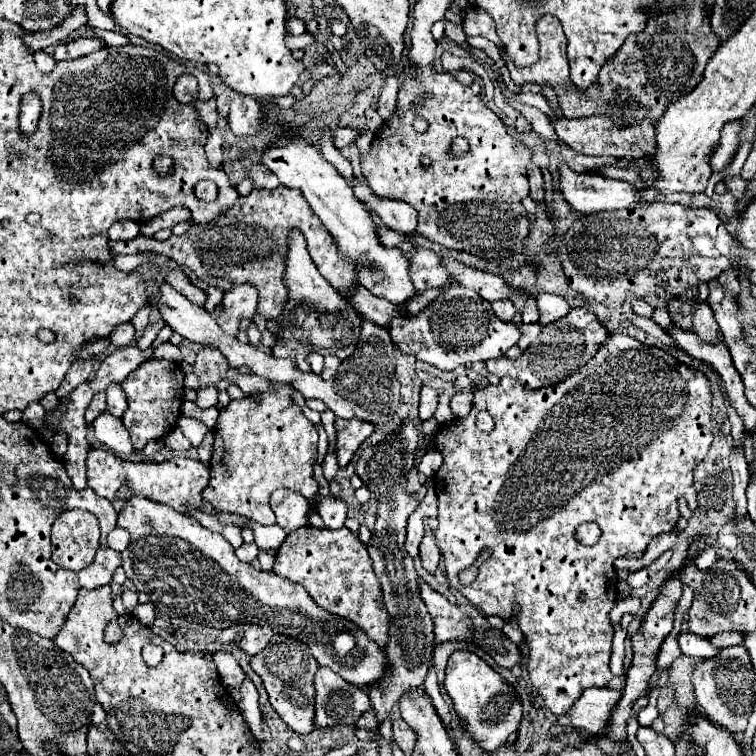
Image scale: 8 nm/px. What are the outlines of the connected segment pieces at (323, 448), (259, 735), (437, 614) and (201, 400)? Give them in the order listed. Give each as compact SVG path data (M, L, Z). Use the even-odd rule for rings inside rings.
M315 425L318 434L319 434L319 440L318 440L318 455L317 455L317 462L322 463L325 459L325 456L327 454L328 449L328 436L323 428L323 426Z
M248 676L245 677L241 689L245 691L245 687L251 691L251 693L249 693L249 701L243 699L241 703L237 704L237 707L239 707L246 723L249 725L249 729L251 733L253 733L254 738L257 739L259 743L263 743L265 737L263 737L263 727L261 727L262 716L258 702L259 693Z
M419 581L419 589L421 589L421 599L425 601L429 613L431 613L431 619L435 623L435 643L441 643L441 641L449 641L449 639L461 639L461 641L467 641L467 643L473 643L477 645L479 649L483 649L485 653L489 653L495 663L503 669L511 669L513 665L519 665L521 663L521 649L519 645L515 645L511 639L507 639L507 635L499 629L493 629L487 621L487 617L467 605L467 607L461 607L461 605L453 605L449 603L443 595L439 595L437 591L433 591L425 581Z
M209 385L209 387L201 387L199 391L199 397L197 397L197 407L201 407L201 409L207 409L207 407L215 407L217 405L217 389L213 387L213 385Z

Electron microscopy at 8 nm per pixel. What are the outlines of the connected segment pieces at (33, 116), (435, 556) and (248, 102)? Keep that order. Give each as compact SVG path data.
M27 93L23 97L23 101L21 101L21 117L19 117L21 131L25 135L31 135L35 131L35 127L37 127L39 117L41 117L41 101L39 101L39 97L35 93Z
M429 533L423 537L421 545L419 545L419 557L421 557L421 565L427 573L435 575L437 565L439 565L439 549L435 545L435 537L431 537Z
M237 95L231 101L231 111L229 111L229 127L237 137L249 137L255 135L265 117L259 107L259 103L249 97L249 95Z

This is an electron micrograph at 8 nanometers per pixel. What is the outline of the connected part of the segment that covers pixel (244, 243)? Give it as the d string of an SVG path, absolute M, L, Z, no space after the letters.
M279 185L277 189L253 189L249 195L239 197L233 209L227 209L217 221L209 221L207 225L193 223L187 233L171 235L167 241L157 241L147 235L139 235L131 241L111 241L111 249L117 255L131 255L143 251L155 251L173 259L179 265L185 265L197 279L207 285L219 287L221 291L229 291L235 285L249 283L259 293L257 313L267 321L281 323L281 313L285 309L285 301L289 291L285 289L285 261L287 261L287 237L297 229L307 241L307 251L321 271L321 275L331 283L331 287L345 299L353 295L353 291L361 285L357 281L357 269L353 261L341 257L333 237L311 211L305 197L301 197L299 189L289 189Z

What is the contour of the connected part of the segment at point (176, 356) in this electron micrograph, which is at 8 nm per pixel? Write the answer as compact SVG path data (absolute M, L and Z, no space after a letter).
M169 342L162 343L155 348L151 359L169 359L170 361L180 363L182 361L182 355L177 346Z

